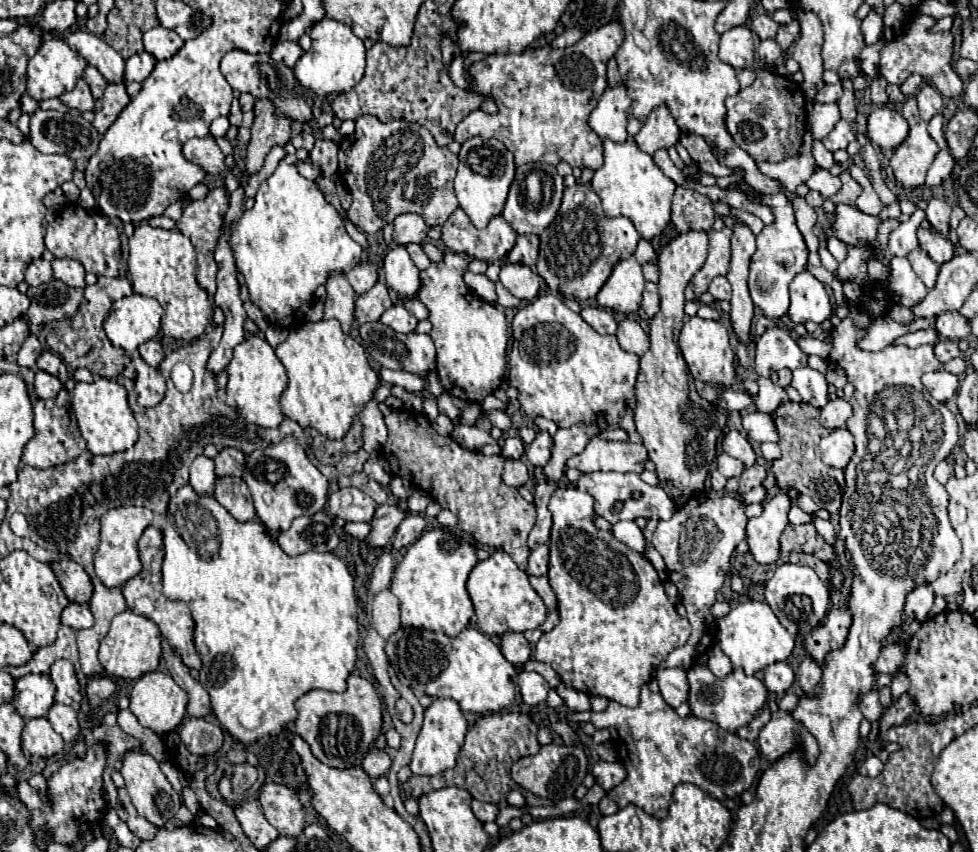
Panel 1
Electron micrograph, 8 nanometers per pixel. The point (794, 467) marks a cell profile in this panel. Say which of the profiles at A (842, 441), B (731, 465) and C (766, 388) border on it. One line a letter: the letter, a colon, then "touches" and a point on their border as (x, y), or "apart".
A: touches (821, 457)
B: apart
C: touches (778, 406)

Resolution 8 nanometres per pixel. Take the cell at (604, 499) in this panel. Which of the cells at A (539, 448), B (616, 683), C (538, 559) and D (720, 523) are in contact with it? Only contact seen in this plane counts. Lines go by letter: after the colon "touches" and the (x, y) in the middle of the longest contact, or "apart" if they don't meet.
A: apart
B: touches (590, 495)
C: apart
D: touches (672, 515)

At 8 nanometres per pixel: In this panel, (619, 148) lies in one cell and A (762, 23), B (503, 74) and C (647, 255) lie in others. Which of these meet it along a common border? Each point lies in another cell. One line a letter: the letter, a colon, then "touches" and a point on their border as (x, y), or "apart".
A: apart
B: touches (602, 155)
C: touches (647, 239)

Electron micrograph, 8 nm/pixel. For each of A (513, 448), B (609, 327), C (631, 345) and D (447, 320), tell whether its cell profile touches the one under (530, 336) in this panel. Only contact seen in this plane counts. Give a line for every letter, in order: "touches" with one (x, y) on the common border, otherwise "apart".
A: apart
B: touches (592, 327)
C: touches (624, 349)
D: touches (507, 366)

